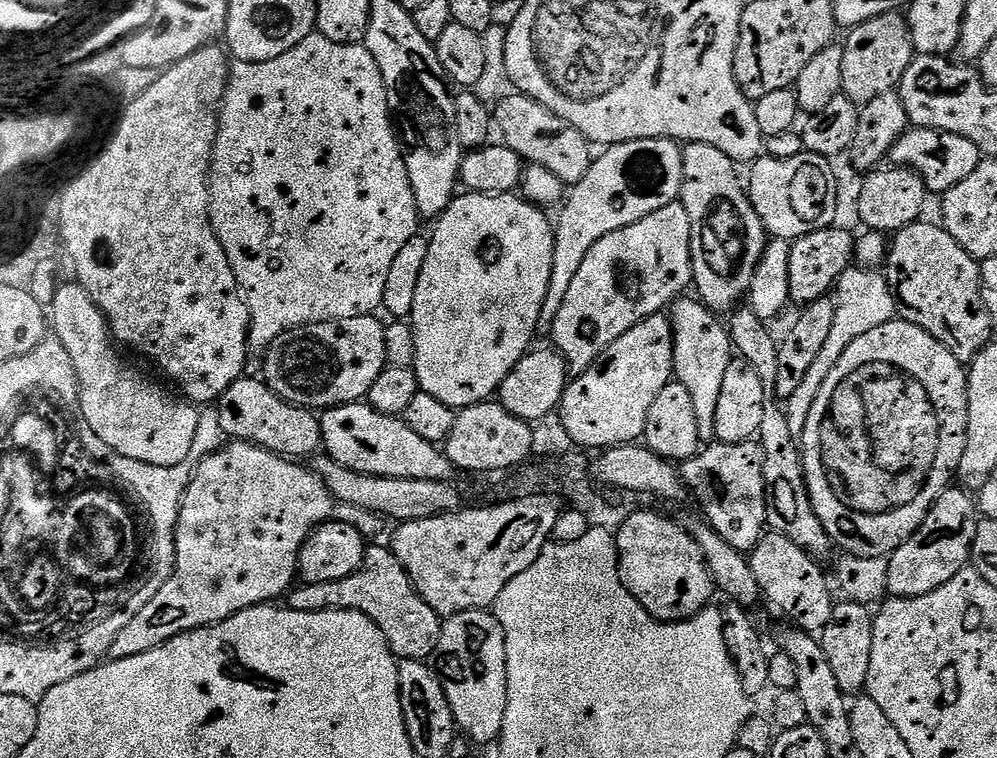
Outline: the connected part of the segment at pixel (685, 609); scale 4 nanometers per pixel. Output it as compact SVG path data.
M635 510L629 511L621 520L624 521L620 524L620 532L615 533L616 553L620 559L620 577L626 590L630 590L634 598L638 598L641 606L655 620L669 622L689 620L713 603L714 585L704 561L704 552L698 546L698 542L694 542L694 538L690 538L690 534L682 530L679 522L673 517L671 520L670 517L663 516L660 512L635 512Z

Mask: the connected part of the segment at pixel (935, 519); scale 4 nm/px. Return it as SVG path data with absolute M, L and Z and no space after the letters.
M959 486L945 488L932 503L918 530L887 557L889 593L892 596L921 596L930 594L930 590L938 590L938 586L946 586L954 574L969 567L977 523L978 504L973 493Z

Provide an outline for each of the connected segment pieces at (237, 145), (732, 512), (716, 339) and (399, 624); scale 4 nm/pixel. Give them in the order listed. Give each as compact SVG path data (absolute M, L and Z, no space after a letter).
M313 34L307 36L302 42L298 42L298 46L286 50L286 54L282 54L278 58L270 58L270 62L258 62L257 64L236 62L231 65L228 74L228 85L224 90L224 103L221 104L218 113L216 145L212 148L212 166L208 182L208 206L212 214L212 228L216 231L216 237L219 238L226 250L228 261L234 270L236 285L240 287L244 302L248 305L248 318L250 321L248 326L248 347L253 353L263 354L267 352L268 348L278 337L295 328L301 328L307 324L321 324L322 322L330 322L331 320L341 320L342 318L371 316L377 311L375 308L379 309L383 305L384 295L386 294L386 277L390 275L390 266L394 262L396 255L398 255L398 250L402 250L402 246L406 246L406 242L410 242L410 238L417 235L419 228L416 227L422 223L422 217L417 212L416 203L414 202L414 190L410 186L410 178L406 174L405 159L402 145L398 139L398 133L388 111L386 86L382 82L382 74L378 70L378 62L374 62L374 54L370 54L370 50L363 43L339 44L338 42L330 42L330 38L326 38L325 36Z
M755 439L743 440L737 444L721 444L712 442L712 445L701 447L700 451L690 459L679 465L680 477L684 479L685 489L696 499L695 507L701 516L708 521L734 550L748 554L760 537L765 535L768 519L766 518L766 500L764 498L764 479L762 478L762 450Z
M677 299L670 308L672 374L675 383L686 386L690 393L690 399L694 401L694 418L698 418L698 430L701 437L708 438L716 430L714 414L718 410L718 394L722 392L722 381L734 358L734 349L725 321L699 299L684 299Z
M369 547L359 570L344 580L321 584L301 583L293 587L287 593L286 604L296 612L326 612L329 608L347 605L374 621L400 660L427 661L435 657L442 617L430 610L430 606L420 597L391 547Z

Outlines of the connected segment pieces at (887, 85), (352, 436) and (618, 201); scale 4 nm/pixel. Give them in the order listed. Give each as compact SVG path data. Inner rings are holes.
M895 11L887 12L884 16L862 22L857 28L851 29L847 36L848 41L843 41L842 44L844 57L840 87L843 95L859 106L870 102L870 98L878 98L878 94L893 91L914 59L907 19Z
M367 402L339 404L336 408L323 409L320 416L320 435L322 437L322 448L327 459L367 476L446 481L453 479L454 469L447 452L441 450L435 444L426 442L426 438L414 434L414 430L410 430L408 423L401 417L382 414Z
M642 138L607 145L601 152L604 153L601 156L599 153L593 159L584 177L567 189L559 205L560 217L555 217L554 220L556 237L550 286L546 290L546 302L542 302L537 333L551 333L554 318L566 298L566 290L570 290L570 282L574 280L574 274L578 274L578 266L582 266L582 258L586 258L594 242L614 230L625 228L654 214L654 210L662 210L662 206L675 204L680 199L680 191L684 185L684 153L677 141Z

